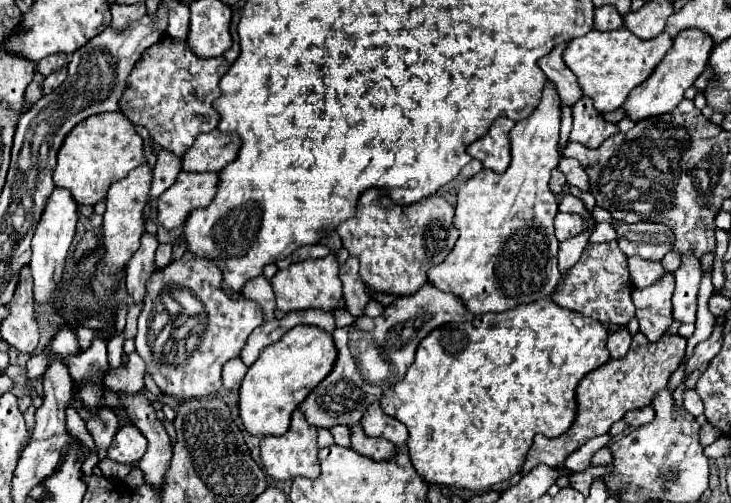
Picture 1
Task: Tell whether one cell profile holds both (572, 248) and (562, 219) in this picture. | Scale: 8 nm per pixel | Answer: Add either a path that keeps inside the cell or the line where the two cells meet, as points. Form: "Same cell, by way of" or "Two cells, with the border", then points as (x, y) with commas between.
Two cells, with the border (561, 243), (564, 240), (568, 240), (568, 238), (573, 238), (578, 236), (578, 234), (582, 234), (582, 232), (587, 232), (588, 230), (591, 231)

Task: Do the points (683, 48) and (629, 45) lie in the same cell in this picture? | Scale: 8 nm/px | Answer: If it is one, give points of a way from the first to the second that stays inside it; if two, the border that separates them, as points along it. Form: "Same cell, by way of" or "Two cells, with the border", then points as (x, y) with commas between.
Two cells, with the border (623, 108), (630, 92), (650, 77), (650, 74), (660, 64), (666, 52), (672, 48), (673, 39)

